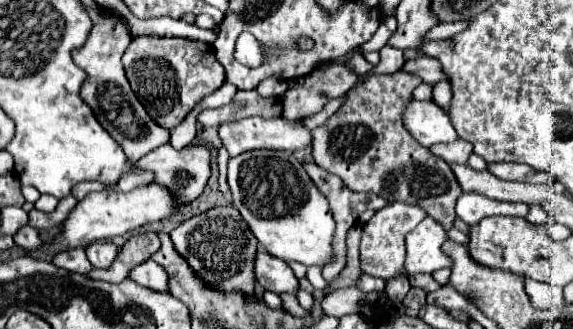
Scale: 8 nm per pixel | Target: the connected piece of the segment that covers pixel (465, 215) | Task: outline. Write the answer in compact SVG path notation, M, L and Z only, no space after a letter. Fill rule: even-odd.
M474 192L462 194L458 198L458 216L464 222L468 222L470 226L478 224L482 218L488 218L488 216L520 216L520 218L526 218L528 208L530 206L526 206L526 204L498 202L498 200L478 196Z

